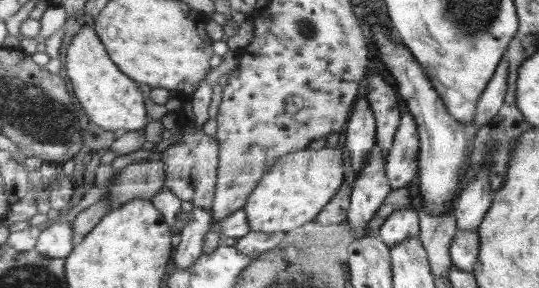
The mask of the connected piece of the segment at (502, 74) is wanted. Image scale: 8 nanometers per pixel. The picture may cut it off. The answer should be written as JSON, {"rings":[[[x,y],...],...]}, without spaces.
{"rings":[[[502,60],[497,72],[494,73],[493,80],[489,82],[485,92],[479,97],[475,120],[471,121],[471,124],[479,127],[486,125],[501,112],[506,94],[509,92],[509,76],[509,64],[507,64],[507,60]]]}

